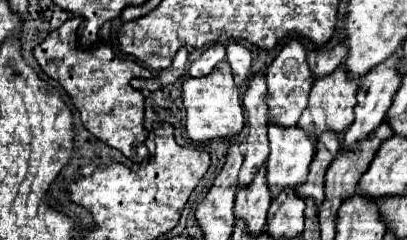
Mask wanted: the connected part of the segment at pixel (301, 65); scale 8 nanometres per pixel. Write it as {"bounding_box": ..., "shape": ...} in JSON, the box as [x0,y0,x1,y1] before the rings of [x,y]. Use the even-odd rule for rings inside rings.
{"bounding_box":[265,39,313,127],"shape":[[[291,39],[283,45],[281,53],[275,57],[275,61],[267,67],[265,73],[267,79],[267,119],[269,123],[275,123],[279,127],[293,127],[297,125],[301,113],[307,107],[307,99],[309,99],[309,91],[313,85],[313,75],[309,71],[307,65],[307,57],[305,57],[305,47],[301,41]]]}

